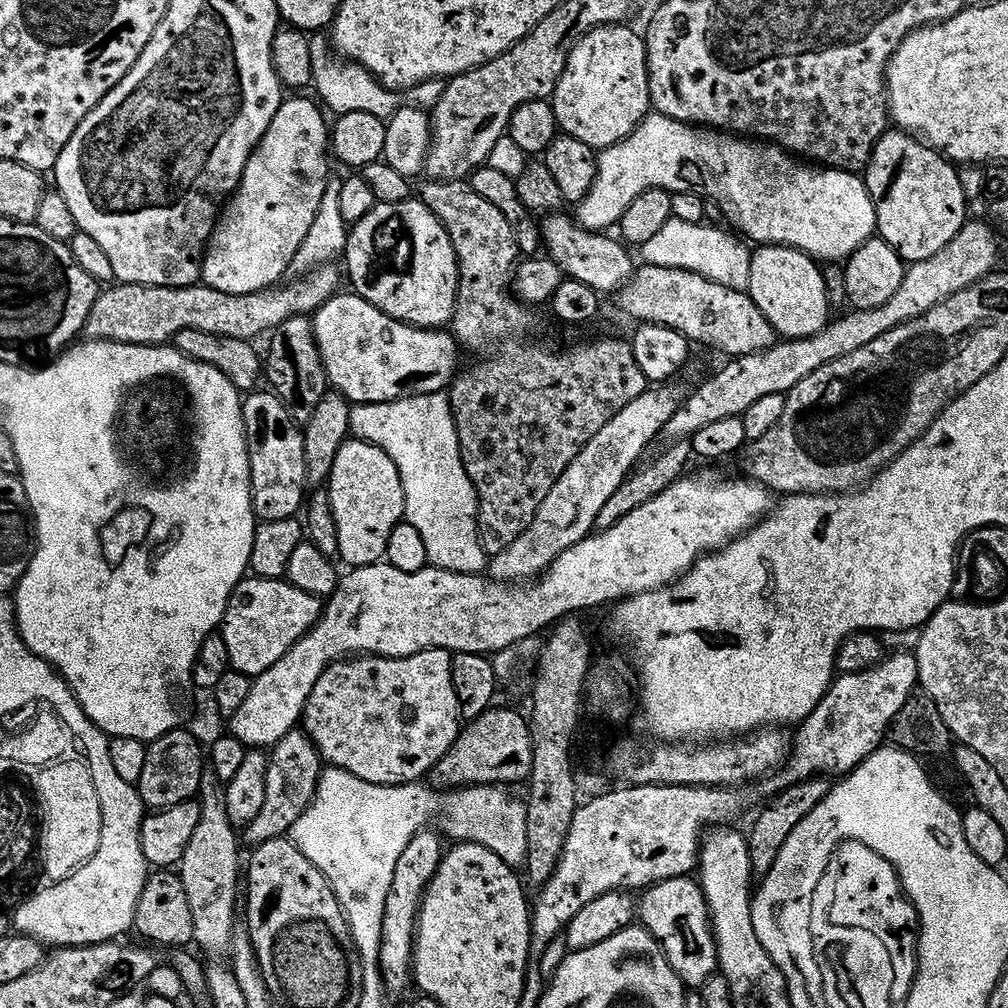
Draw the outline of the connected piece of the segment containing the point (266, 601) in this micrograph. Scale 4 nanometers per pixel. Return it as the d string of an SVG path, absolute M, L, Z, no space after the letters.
M245 578L232 591L228 599L228 609L224 611L222 625L223 646L228 651L228 663L233 673L240 673L249 678L261 676L274 662L278 662L300 641L307 632L312 631L324 614L325 601L301 588L295 588L287 579Z

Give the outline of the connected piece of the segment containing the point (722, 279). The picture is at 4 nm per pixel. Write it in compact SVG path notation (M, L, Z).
M669 218L666 226L662 226L658 234L654 234L654 238L639 245L638 256L640 252L641 258L644 259L641 261L645 265L653 264L659 268L692 272L715 283L725 284L728 288L747 289L750 282L753 249L739 235L731 231L723 232L722 228L708 222L695 224Z

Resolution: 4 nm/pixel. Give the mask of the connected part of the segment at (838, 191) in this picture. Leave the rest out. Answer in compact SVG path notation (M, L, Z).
M663 114L645 116L632 135L599 153L598 175L590 195L579 205L579 223L589 232L603 233L615 220L617 223L623 217L624 211L639 196L649 190L663 190L669 194L688 194L695 190L709 201L715 201L721 207L723 219L732 223L731 227L749 241L757 240L755 243L760 246L795 248L817 262L847 261L855 257L860 247L878 232L876 200L871 196L873 193L869 185L859 175L839 172L837 168L813 166L801 162L795 155L774 144L757 142L752 138L737 138L703 126L689 126Z

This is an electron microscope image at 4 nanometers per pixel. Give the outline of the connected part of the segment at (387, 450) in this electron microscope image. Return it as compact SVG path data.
M447 395L408 396L381 404L357 404L351 409L351 431L361 440L378 446L394 462L400 475L400 485L404 491L403 515L407 523L418 530L428 555L429 565L445 570L480 570L486 561L480 544L477 524L476 488L464 469L464 459L460 453L460 439L456 433L456 419L452 417L452 406Z

